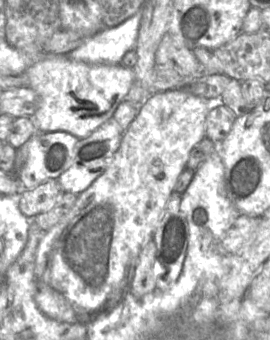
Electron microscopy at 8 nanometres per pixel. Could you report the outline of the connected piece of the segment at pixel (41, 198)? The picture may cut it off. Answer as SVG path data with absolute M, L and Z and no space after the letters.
M48 180L32 189L22 189L17 202L21 212L30 219L50 210L62 193L58 180Z

